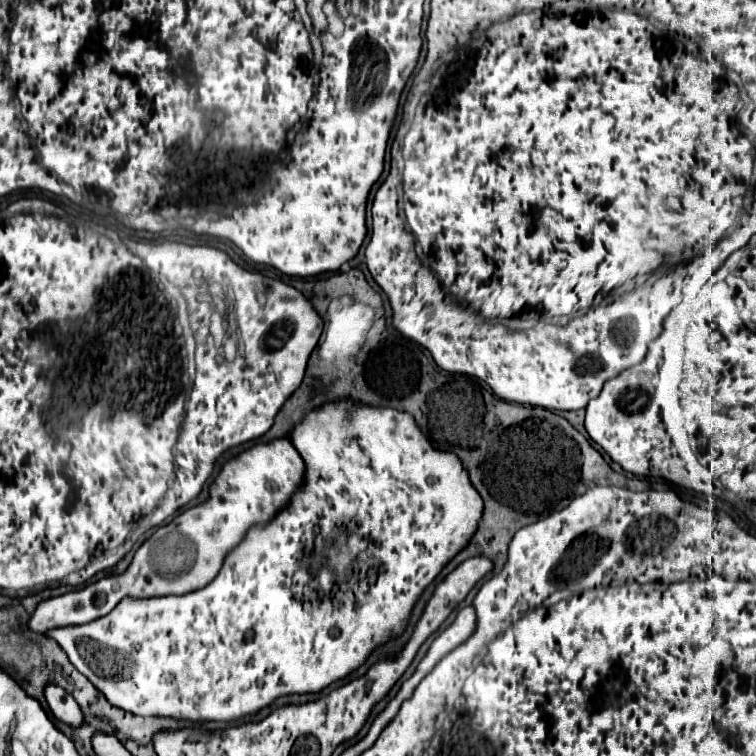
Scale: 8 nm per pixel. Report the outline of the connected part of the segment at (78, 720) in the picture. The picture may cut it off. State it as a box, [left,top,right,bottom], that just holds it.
[45,686,85,728]

